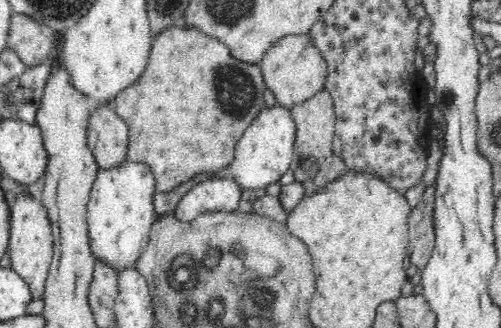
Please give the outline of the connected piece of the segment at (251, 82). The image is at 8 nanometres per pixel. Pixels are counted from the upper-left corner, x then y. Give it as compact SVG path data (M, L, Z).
M183 21L153 36L142 74L112 98L115 109L129 128L127 158L150 164L160 192L168 192L202 170L220 170L234 161L235 148L246 127L264 106L265 82L258 63L246 64L232 58L228 48L216 37L204 34Z

